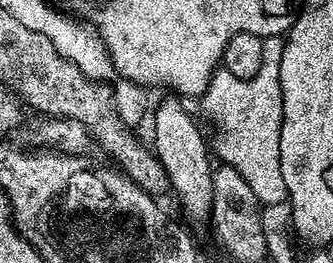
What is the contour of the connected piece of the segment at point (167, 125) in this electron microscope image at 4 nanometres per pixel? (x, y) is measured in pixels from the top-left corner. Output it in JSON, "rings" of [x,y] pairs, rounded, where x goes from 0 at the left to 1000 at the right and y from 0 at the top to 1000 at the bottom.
{"rings":[[[517,373],[465,403],[459,430],[468,517],[456,563],[505,677],[508,711],[535,738],[541,783],[571,833],[616,840],[631,817],[637,768],[637,620],[622,529],[616,540],[604,494],[562,418]]]}

